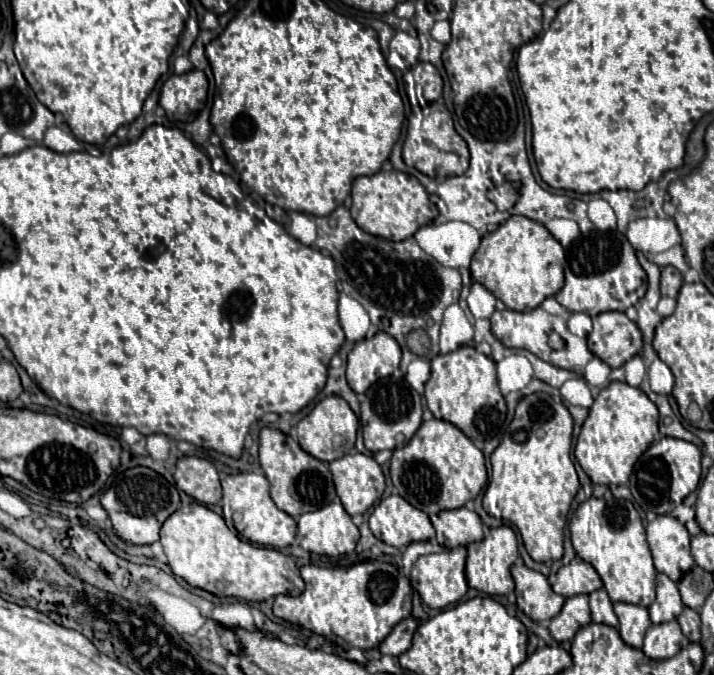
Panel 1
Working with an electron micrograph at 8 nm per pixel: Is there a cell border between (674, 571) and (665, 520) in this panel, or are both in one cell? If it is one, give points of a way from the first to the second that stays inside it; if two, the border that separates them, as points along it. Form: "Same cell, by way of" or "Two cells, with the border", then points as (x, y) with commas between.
Same cell, by way of (673, 566), (664, 542)

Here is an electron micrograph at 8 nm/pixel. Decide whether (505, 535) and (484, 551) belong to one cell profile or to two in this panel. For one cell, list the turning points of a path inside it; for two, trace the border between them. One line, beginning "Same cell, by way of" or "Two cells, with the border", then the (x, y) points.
Same cell, by way of (498, 537), (493, 543), (488, 545)

